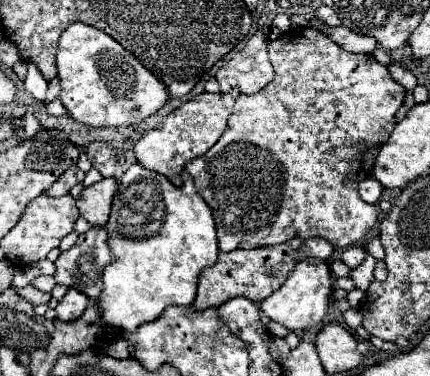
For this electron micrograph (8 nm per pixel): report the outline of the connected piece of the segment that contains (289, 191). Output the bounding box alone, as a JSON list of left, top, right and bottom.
[185,26,405,252]

